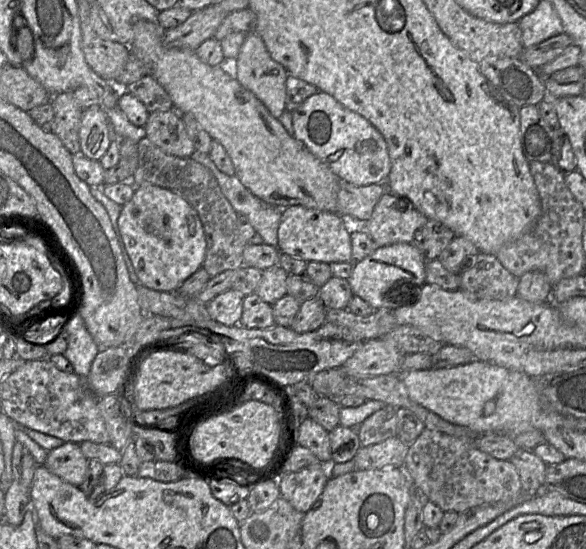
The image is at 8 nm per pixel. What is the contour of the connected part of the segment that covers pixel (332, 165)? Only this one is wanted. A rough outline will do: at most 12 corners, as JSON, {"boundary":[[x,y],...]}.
{"boundary":[[318,91],[292,111],[294,138],[341,179],[386,182],[383,135]]}

